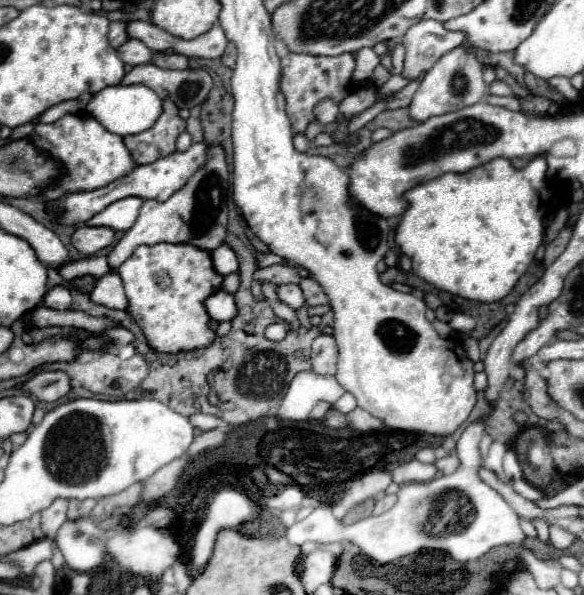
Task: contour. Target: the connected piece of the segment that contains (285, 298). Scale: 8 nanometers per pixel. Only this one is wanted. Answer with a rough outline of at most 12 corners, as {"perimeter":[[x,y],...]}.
{"perimeter":[[278,285],[276,295],[292,309],[304,305],[298,285]]}

